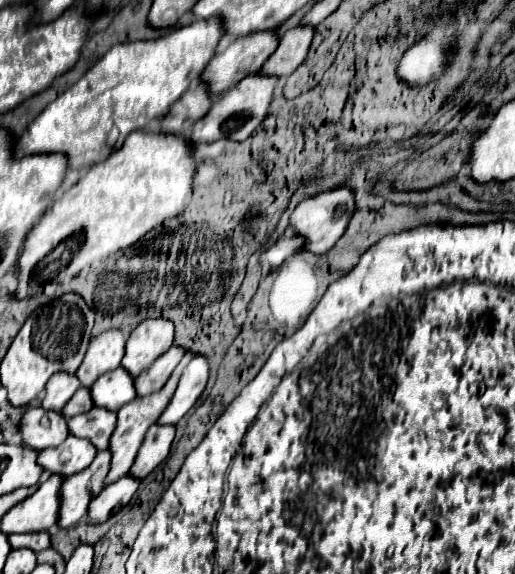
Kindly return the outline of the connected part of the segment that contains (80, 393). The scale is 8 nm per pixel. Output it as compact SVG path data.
M80 388L80 390L76 390L76 394L68 400L68 406L62 408L62 416L68 420L68 418L72 418L72 416L76 416L76 414L88 412L90 408L92 408L92 398L90 398L88 390Z

